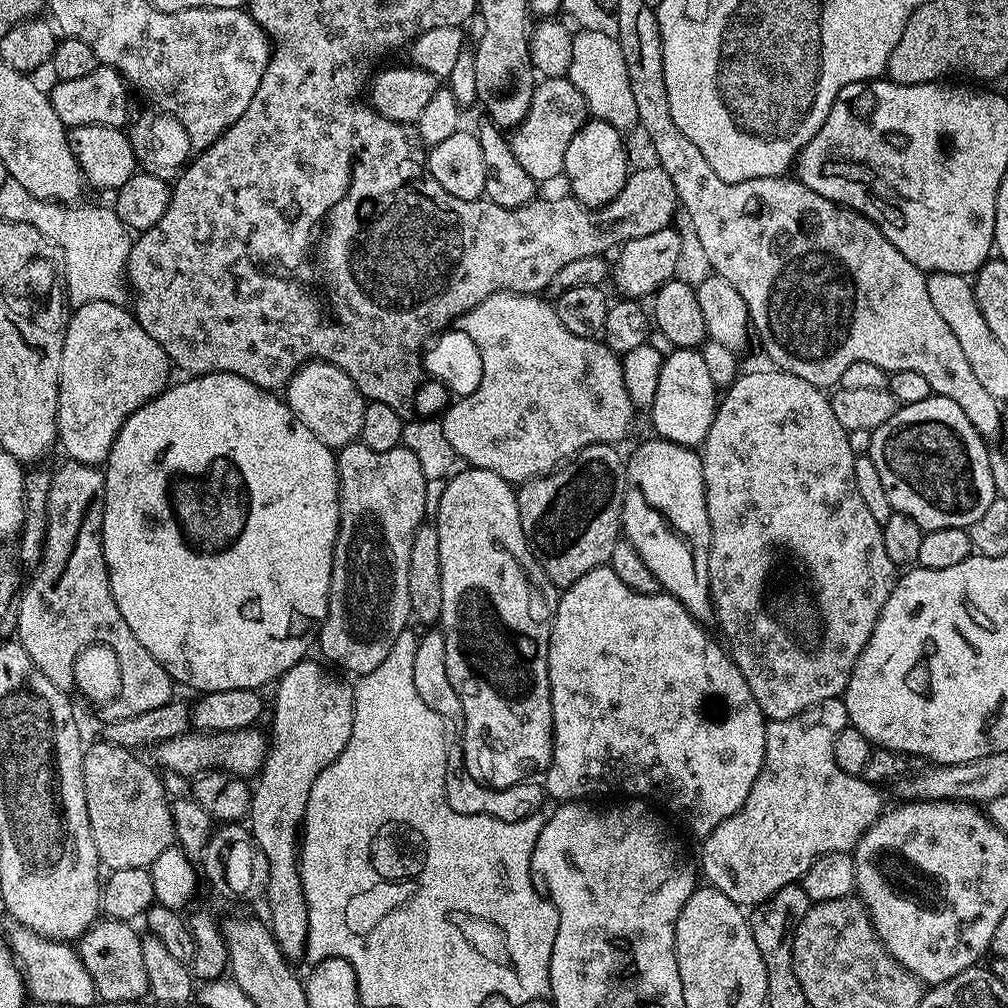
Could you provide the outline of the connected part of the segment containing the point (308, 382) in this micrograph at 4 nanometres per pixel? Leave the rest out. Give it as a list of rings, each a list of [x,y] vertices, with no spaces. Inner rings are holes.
[[[310,360],[304,364],[286,385],[286,403],[316,437],[326,447],[339,450],[353,443],[362,430],[362,414],[366,403],[364,396],[354,386],[354,382],[338,366],[328,364],[325,360]]]

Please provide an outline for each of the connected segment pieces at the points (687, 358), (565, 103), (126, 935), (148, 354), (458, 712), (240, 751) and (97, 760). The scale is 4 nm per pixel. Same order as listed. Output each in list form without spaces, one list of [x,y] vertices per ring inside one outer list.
[[[694,348],[675,349],[663,357],[658,390],[650,407],[651,431],[659,439],[696,448],[704,443],[717,403],[718,389],[706,371],[706,362],[702,362],[700,351]]]
[[[562,77],[541,79],[534,90],[534,98],[530,102],[530,110],[526,118],[522,118],[520,127],[511,129],[510,143],[514,158],[530,178],[537,182],[552,180],[561,175],[566,158],[566,146],[578,134],[581,126],[588,123],[590,113],[586,106],[586,98],[582,98],[582,90]]]
[[[101,918],[78,941],[82,966],[94,978],[97,997],[104,1002],[134,1002],[149,995],[150,978],[146,978],[146,965],[142,959],[142,936],[131,923],[119,926],[117,921]]]
[[[125,308],[120,312],[120,364],[63,364],[58,386],[58,444],[64,447],[64,456],[83,464],[103,465],[108,459],[118,430],[142,406],[146,406],[155,396],[169,387],[168,368],[170,361],[166,350],[140,328],[135,315]]]
[[[428,630],[416,641],[414,650],[414,687],[418,694],[434,714],[443,718],[447,725],[448,749],[446,750],[446,802],[450,802],[450,810],[458,814],[486,814],[498,818],[502,822],[518,822],[527,816],[537,815],[541,811],[546,792],[539,783],[525,782],[509,788],[490,788],[487,784],[479,784],[464,765],[464,741],[461,736],[464,727],[464,711],[454,686],[450,686],[450,674],[446,674],[446,638],[443,631]]]
[[[259,727],[236,729],[233,732],[206,732],[189,730],[183,736],[172,737],[169,740],[162,741],[155,745],[156,760],[161,764],[161,769],[177,772],[187,778],[195,778],[202,772],[211,772],[219,770],[229,772],[231,776],[243,776],[252,778],[259,773],[264,765],[264,760],[268,757],[269,737],[259,732]]]
[[[103,738],[97,740],[97,744],[89,743],[84,750],[84,793],[90,818],[90,834],[94,834],[98,858],[107,871],[149,869],[158,855],[173,845],[175,839],[171,799],[162,782],[162,776],[138,759],[138,754],[131,749]]]

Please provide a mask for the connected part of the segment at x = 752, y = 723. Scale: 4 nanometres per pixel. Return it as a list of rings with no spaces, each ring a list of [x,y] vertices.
[[[607,566],[590,570],[590,574],[582,574],[582,578],[578,578],[578,582],[574,582],[559,593],[556,601],[556,617],[552,623],[552,633],[548,643],[548,659],[550,661],[548,676],[550,678],[550,698],[552,699],[552,761],[548,763],[547,769],[543,773],[543,776],[545,775],[544,780],[542,779],[543,787],[551,799],[553,796],[556,802],[571,802],[573,800],[584,800],[585,798],[600,798],[603,797],[600,796],[603,792],[625,792],[623,795],[628,798],[652,798],[648,796],[657,796],[658,799],[664,800],[665,806],[674,815],[681,816],[688,823],[689,830],[697,832],[697,837],[700,838],[709,836],[714,830],[714,826],[718,826],[723,820],[730,818],[738,811],[742,802],[746,802],[746,798],[750,794],[750,786],[754,786],[754,782],[762,770],[762,762],[766,754],[766,717],[762,714],[758,702],[754,702],[754,694],[750,694],[750,686],[746,686],[746,678],[742,678],[742,670],[738,670],[738,666],[732,661],[731,655],[722,647],[721,641],[719,639],[716,641],[704,627],[705,625],[701,621],[692,617],[686,610],[686,606],[682,606],[680,600],[669,596],[663,590],[654,594],[638,594],[634,590],[630,590],[630,586],[626,586],[626,582],[622,582],[622,578],[618,578],[618,574],[614,574],[614,570]]]

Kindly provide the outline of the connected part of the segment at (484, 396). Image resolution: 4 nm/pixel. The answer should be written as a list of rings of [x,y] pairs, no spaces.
[[[495,292],[490,294],[478,306],[474,306],[465,316],[458,321],[458,328],[470,336],[471,341],[478,348],[482,358],[482,380],[478,388],[469,396],[461,396],[455,402],[448,405],[442,416],[442,425],[446,440],[453,447],[455,455],[465,459],[469,466],[490,470],[501,476],[513,486],[519,486],[525,480],[532,480],[535,476],[545,476],[559,468],[566,460],[572,459],[591,444],[615,445],[627,434],[634,424],[634,407],[626,392],[626,385],[623,382],[623,363],[621,357],[607,347],[607,345],[596,338],[582,338],[578,334],[570,334],[562,322],[558,322],[558,314],[551,303],[544,301],[545,297],[540,294],[529,294],[527,292]]]

